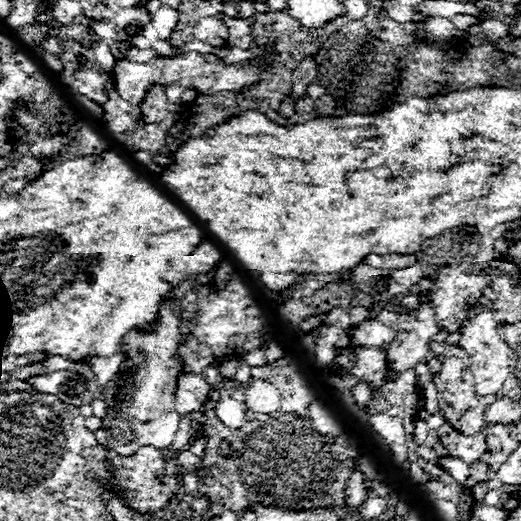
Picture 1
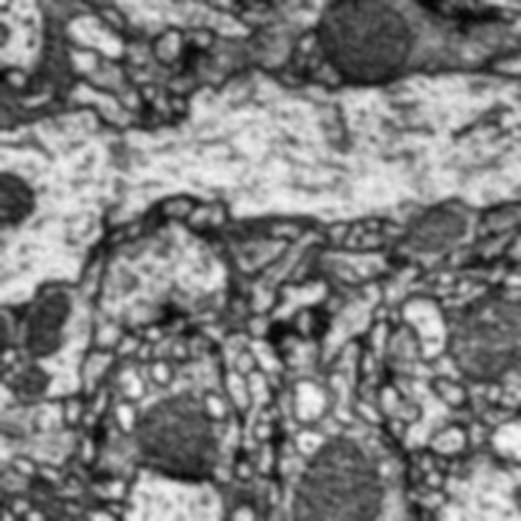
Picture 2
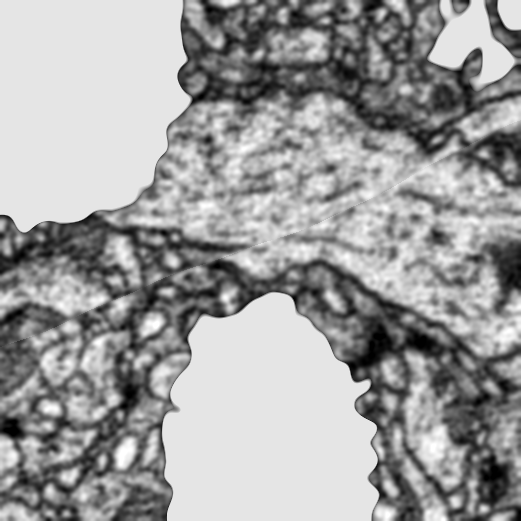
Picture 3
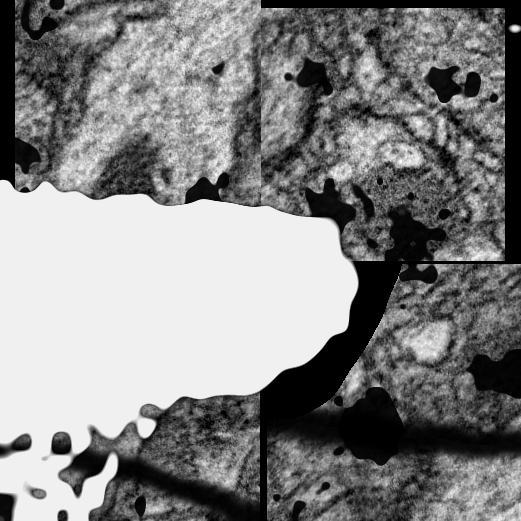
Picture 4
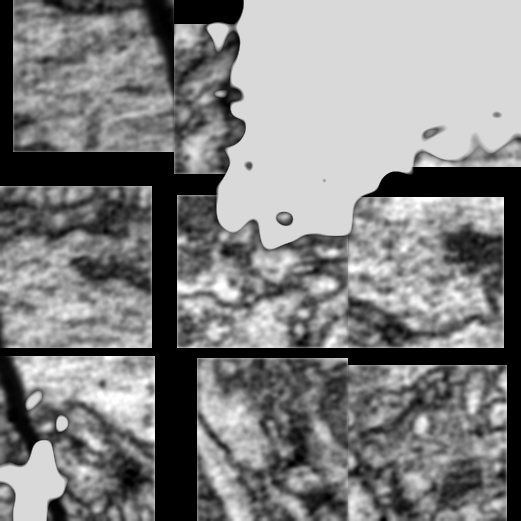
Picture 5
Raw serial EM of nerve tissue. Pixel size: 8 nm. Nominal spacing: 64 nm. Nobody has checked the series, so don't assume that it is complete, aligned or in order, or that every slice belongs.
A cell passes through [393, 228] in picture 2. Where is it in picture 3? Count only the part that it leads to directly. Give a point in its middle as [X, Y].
[153, 240]

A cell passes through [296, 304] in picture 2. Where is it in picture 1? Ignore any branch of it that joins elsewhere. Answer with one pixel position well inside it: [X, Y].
[369, 334]

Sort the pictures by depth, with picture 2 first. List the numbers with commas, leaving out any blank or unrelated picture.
2, 1, 4, 3, 5

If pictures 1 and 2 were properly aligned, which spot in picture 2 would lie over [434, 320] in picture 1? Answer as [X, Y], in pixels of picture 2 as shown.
[381, 287]

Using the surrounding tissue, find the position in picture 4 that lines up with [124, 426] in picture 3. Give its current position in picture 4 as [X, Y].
[494, 27]

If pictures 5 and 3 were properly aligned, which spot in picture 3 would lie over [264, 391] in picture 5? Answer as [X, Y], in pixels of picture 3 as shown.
[469, 425]

